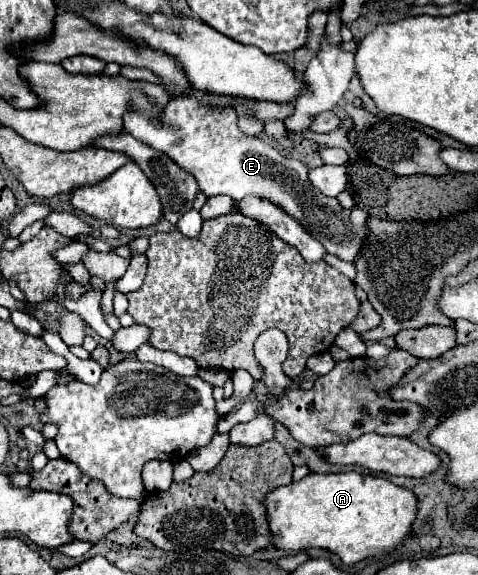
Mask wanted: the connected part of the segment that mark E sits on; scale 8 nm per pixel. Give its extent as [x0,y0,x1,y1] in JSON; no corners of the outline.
[126,97,370,263]

